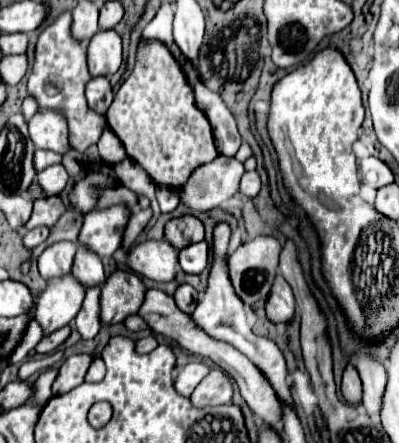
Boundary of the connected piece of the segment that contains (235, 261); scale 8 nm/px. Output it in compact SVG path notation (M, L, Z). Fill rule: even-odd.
M257 237L237 247L229 259L229 277L235 293L245 305L267 299L275 279L281 245L273 237Z

